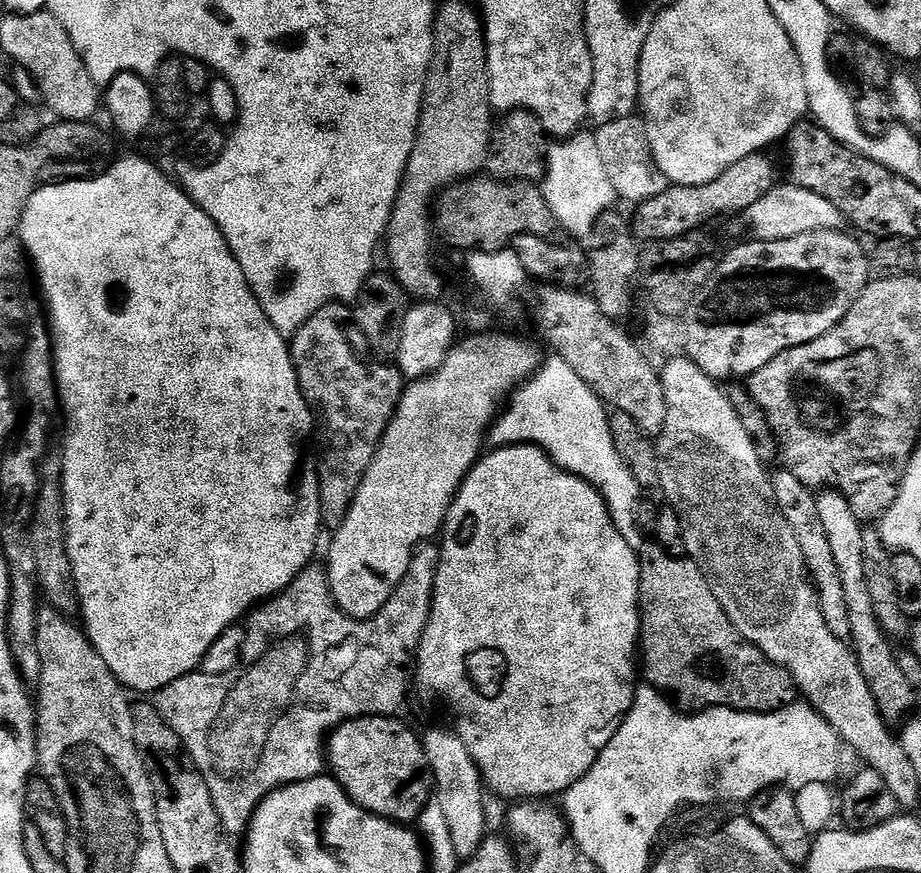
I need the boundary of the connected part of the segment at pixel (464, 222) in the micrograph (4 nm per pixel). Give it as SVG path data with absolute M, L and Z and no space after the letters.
M487 174L465 178L441 191L434 204L434 228L452 248L478 252L507 249L517 236L551 237L558 228L543 191L532 182L497 180Z

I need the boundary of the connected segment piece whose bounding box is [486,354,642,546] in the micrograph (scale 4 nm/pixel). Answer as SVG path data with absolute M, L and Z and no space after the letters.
M555 354L549 357L549 360L547 357L528 380L512 392L506 407L497 415L488 429L487 447L494 449L508 448L511 444L535 444L555 462L556 467L563 468L565 472L573 472L575 476L583 478L587 484L600 489L600 495L604 497L608 512L612 515L612 521L615 522L616 529L620 531L622 538L626 538L626 542L630 545L639 545L642 537L636 523L636 503L642 498L642 489L634 478L634 474L630 474L630 470L622 462L614 446L614 438L610 434L608 421L609 409L601 400L600 395L590 386L586 386L586 382L582 382L582 378L578 378L578 374L570 370L570 366L566 366L564 359Z

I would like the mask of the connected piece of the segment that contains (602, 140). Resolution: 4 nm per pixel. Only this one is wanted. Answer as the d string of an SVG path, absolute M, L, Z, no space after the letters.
M632 114L617 116L613 120L601 123L595 129L594 135L598 155L602 158L602 167L606 170L606 178L621 201L624 199L641 202L654 198L655 195L665 190L666 181L661 172L656 169L656 163L646 138L643 119Z

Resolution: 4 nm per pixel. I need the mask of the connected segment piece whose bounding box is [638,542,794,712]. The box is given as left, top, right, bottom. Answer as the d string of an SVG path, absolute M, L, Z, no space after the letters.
M655 542L648 543L645 543L638 552L640 558L638 660L642 665L643 679L659 692L671 697L677 705L687 706L692 710L733 708L739 712L777 712L789 703L794 696L792 675L785 668L778 667L773 660L766 659L751 642L740 636L740 631L732 625L726 610L722 610L718 598L714 598L706 578L700 573L700 567L692 560L665 552Z

